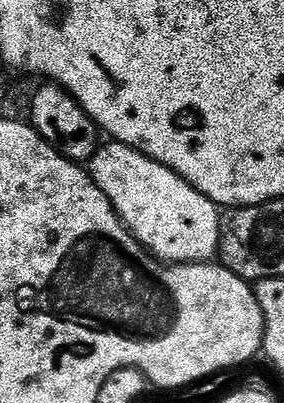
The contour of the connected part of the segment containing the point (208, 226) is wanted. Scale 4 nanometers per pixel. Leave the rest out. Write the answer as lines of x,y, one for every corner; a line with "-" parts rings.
106,142
98,153
88,161
90,176
108,198
114,212
147,252
166,264
204,264
213,261
218,254
218,238
222,229
219,205
213,204
200,190
196,190
180,174
168,166
148,158
137,148
117,142

